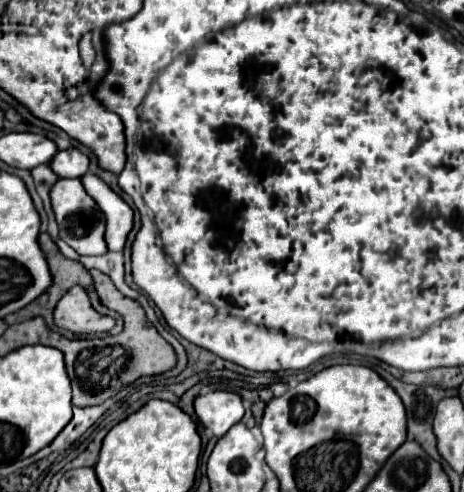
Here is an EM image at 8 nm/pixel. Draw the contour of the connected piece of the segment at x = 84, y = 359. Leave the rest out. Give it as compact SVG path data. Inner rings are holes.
M92 270L90 274L94 278L94 286L100 296L100 302L106 308L116 310L124 318L124 330L118 336L94 338L88 342L86 342L86 338L84 340L68 340L62 334L52 332L46 326L44 318L26 320L28 344L44 344L44 346L52 346L52 348L58 348L64 352L66 372L72 382L72 404L74 406L102 404L104 400L118 394L124 386L134 382L136 378L150 376L150 374L162 374L162 372L176 366L174 348L160 338L160 334L156 332L154 326L150 326L150 322L144 314L144 308L136 300L120 294L116 290L116 286L112 284L112 280L106 274L102 274L100 270ZM130 336L134 336L134 338L130 338Z

